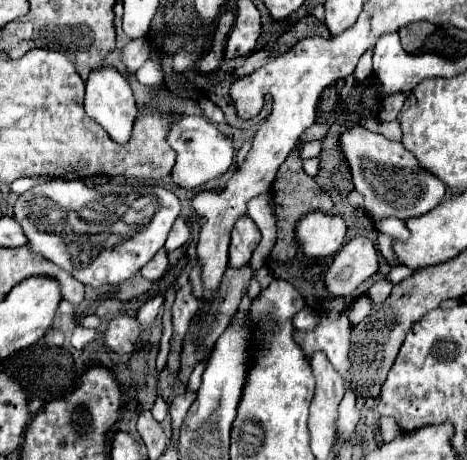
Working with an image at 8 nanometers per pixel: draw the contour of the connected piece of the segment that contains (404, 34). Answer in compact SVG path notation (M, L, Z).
M418 21L418 23L412 23L410 27L402 27L400 31L400 39L402 39L402 47L406 53L414 53L422 47L424 39L428 35L432 35L436 29L436 25L428 23L428 21Z

